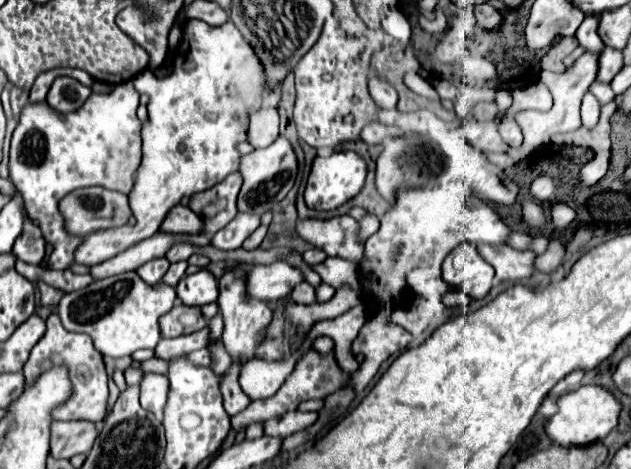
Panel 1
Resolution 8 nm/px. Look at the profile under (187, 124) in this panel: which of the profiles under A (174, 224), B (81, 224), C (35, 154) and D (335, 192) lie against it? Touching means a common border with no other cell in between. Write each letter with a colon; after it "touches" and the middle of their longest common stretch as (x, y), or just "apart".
A: touches (167, 213)
B: touches (105, 228)
C: touches (140, 160)
D: apart

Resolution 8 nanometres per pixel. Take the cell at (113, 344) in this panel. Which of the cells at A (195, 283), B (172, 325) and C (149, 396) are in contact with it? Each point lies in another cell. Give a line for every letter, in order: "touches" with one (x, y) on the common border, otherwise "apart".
A: touches (175, 294)
B: touches (160, 318)
C: apart

